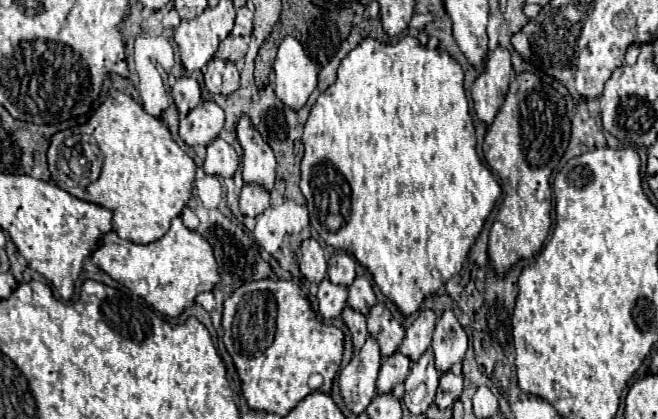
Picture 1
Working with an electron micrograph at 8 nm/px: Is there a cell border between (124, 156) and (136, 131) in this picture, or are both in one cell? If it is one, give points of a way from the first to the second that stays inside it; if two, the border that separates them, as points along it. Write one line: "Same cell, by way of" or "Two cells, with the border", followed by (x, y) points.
Same cell, by way of (134, 148)

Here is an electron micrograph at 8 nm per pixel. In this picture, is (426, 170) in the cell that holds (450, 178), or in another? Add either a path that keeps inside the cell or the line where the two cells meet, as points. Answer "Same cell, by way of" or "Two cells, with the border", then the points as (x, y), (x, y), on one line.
Same cell, by way of (438, 172)

